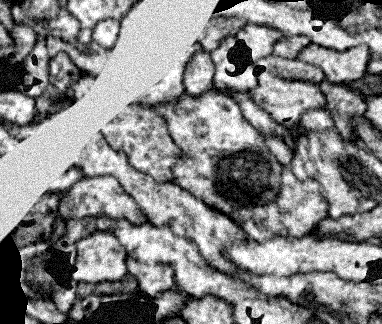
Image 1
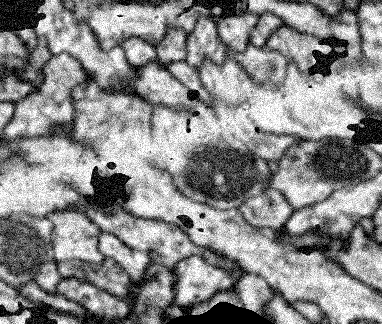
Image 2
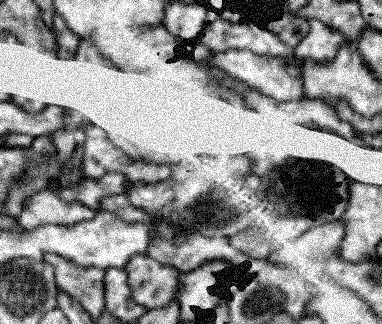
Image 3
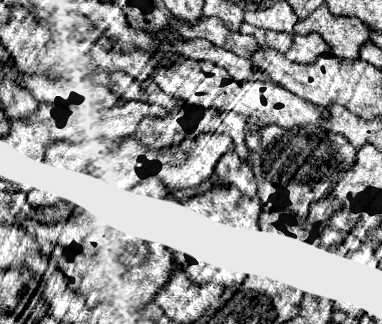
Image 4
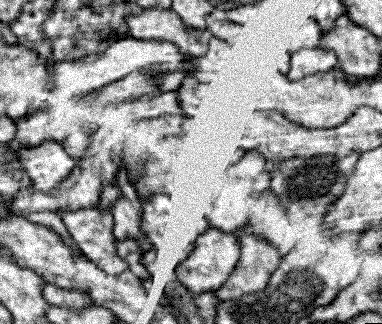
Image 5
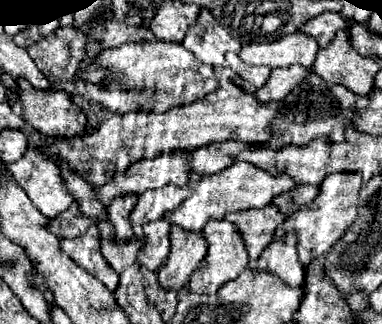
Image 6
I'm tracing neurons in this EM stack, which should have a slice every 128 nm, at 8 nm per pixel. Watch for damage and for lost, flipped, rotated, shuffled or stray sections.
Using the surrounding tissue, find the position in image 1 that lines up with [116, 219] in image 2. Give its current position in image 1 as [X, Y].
[141, 231]

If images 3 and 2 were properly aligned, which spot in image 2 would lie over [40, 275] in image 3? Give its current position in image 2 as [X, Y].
[36, 236]

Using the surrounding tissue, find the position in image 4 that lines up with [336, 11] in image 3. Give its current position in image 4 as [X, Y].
[331, 23]

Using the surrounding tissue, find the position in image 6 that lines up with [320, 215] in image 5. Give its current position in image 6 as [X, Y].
[306, 233]

